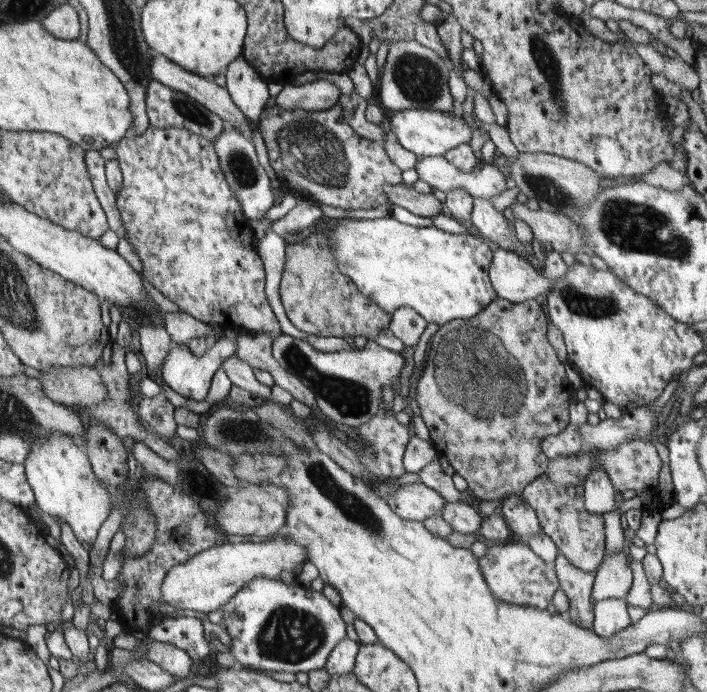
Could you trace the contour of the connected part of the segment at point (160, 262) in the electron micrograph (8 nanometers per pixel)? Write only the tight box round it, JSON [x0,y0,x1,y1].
[115,126,281,342]

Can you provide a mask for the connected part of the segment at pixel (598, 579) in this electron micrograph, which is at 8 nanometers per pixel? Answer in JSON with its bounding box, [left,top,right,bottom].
[591,552,633,602]

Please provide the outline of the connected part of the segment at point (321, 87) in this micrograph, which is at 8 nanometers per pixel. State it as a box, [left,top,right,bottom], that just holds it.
[275,82,341,112]

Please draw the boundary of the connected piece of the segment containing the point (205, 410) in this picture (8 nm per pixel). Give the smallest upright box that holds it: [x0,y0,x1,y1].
[157,370,231,416]

